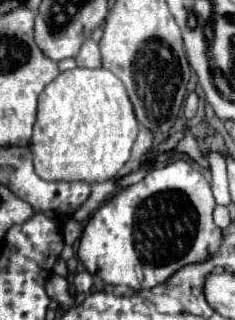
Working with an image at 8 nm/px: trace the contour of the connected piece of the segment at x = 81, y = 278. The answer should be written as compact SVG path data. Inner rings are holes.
M87 271L77 273L75 279L73 279L73 287L75 287L77 293L89 293L91 285L93 285L93 279L91 279L91 275Z

